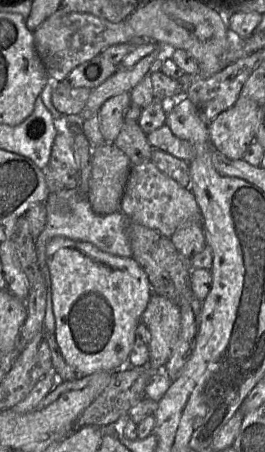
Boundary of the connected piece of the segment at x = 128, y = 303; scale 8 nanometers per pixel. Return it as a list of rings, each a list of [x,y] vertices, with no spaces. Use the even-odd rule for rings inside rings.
[[[57,236],[46,247],[50,273],[55,336],[63,357],[78,376],[101,371],[116,371],[127,364],[133,348],[135,330],[152,294],[147,274],[132,257],[103,252],[89,242]]]

